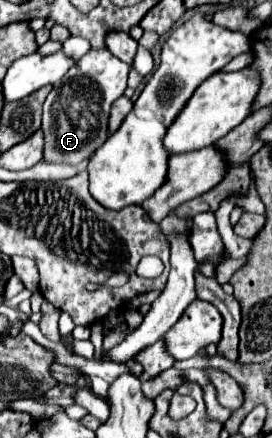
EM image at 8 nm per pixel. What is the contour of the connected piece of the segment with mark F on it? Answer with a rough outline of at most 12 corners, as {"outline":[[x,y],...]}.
{"outline":[[90,49],[46,97],[48,163],[106,141],[128,63]]}

